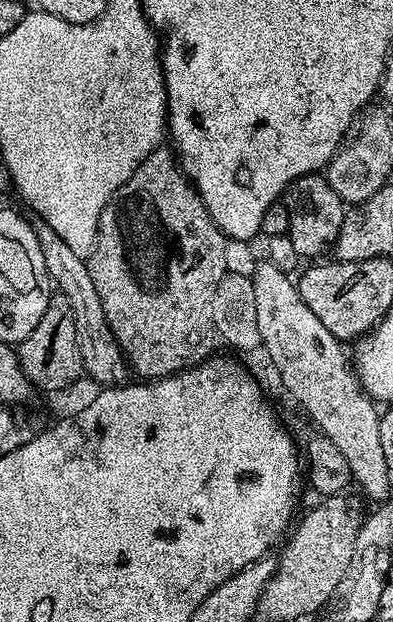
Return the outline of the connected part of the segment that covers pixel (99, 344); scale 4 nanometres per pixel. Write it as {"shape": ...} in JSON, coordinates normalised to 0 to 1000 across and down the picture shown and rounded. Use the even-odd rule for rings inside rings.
{"shape":[[[89,349],[81,357],[92,373],[92,386],[102,392],[102,405],[112,405],[117,436],[127,439],[130,455],[183,489],[183,508],[193,513],[193,553],[204,553],[204,579],[216,606],[252,614],[252,622],[308,621],[333,606],[336,596],[321,580],[295,540],[275,527],[275,511],[265,508],[265,489],[254,489],[254,476],[244,469],[244,457],[234,457],[234,444],[221,416],[206,408],[183,405],[142,373],[107,350]]]}

